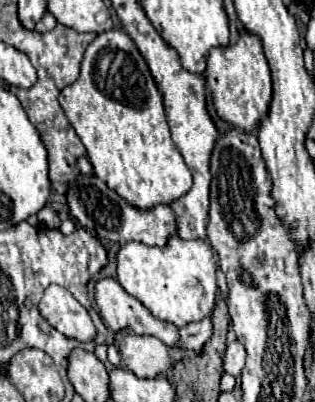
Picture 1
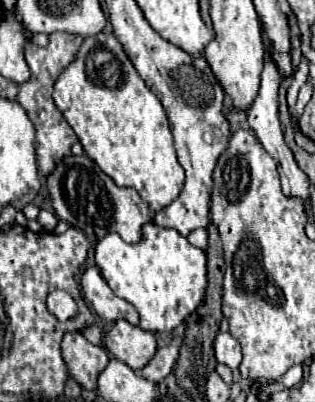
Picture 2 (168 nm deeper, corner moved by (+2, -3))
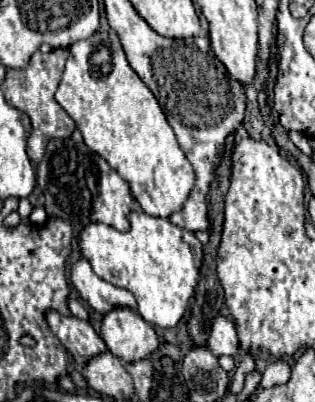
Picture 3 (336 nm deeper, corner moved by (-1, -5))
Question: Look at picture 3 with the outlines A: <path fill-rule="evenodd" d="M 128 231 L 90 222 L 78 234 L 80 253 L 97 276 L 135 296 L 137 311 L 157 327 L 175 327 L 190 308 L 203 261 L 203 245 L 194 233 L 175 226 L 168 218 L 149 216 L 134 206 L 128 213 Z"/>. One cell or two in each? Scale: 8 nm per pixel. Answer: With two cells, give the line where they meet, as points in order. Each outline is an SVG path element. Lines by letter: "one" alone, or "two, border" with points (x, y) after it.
A: one

